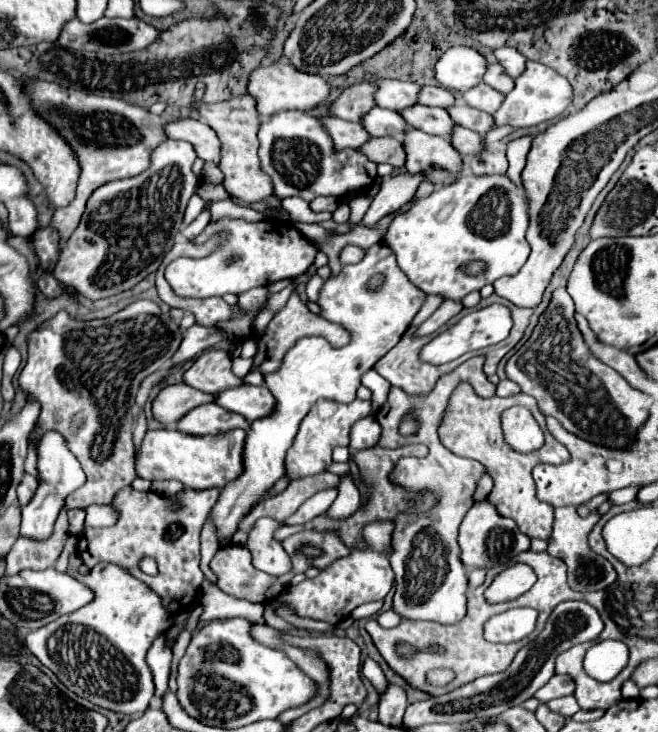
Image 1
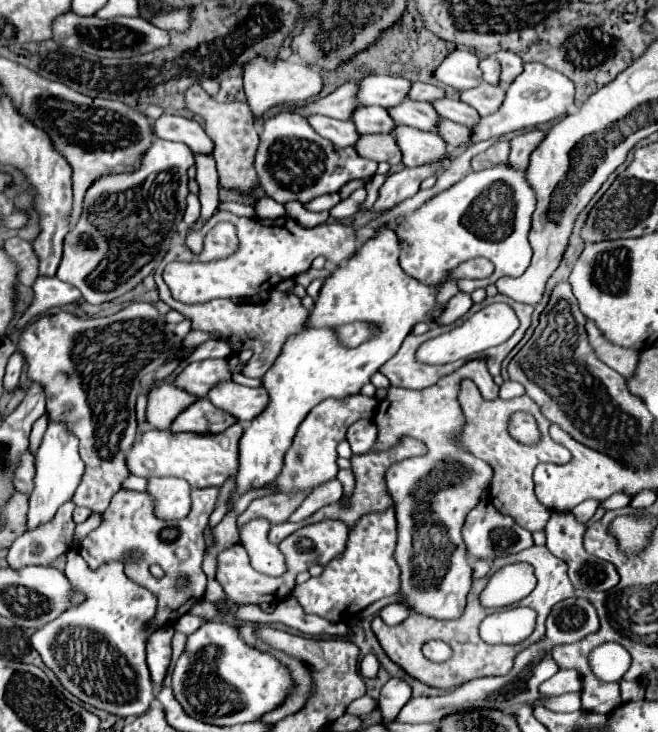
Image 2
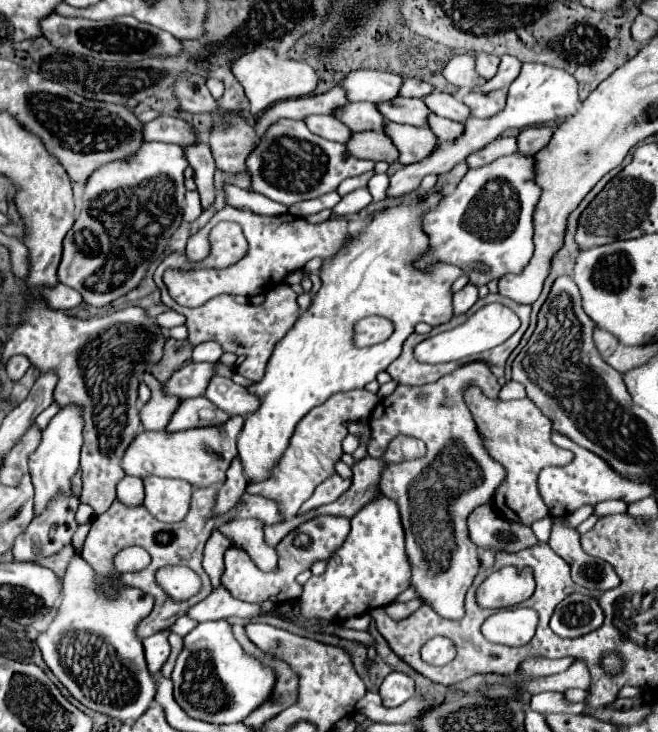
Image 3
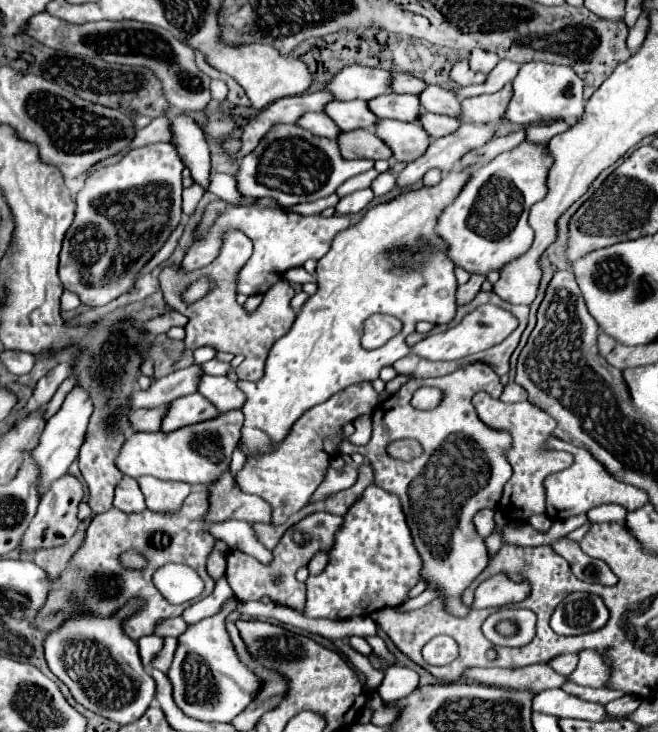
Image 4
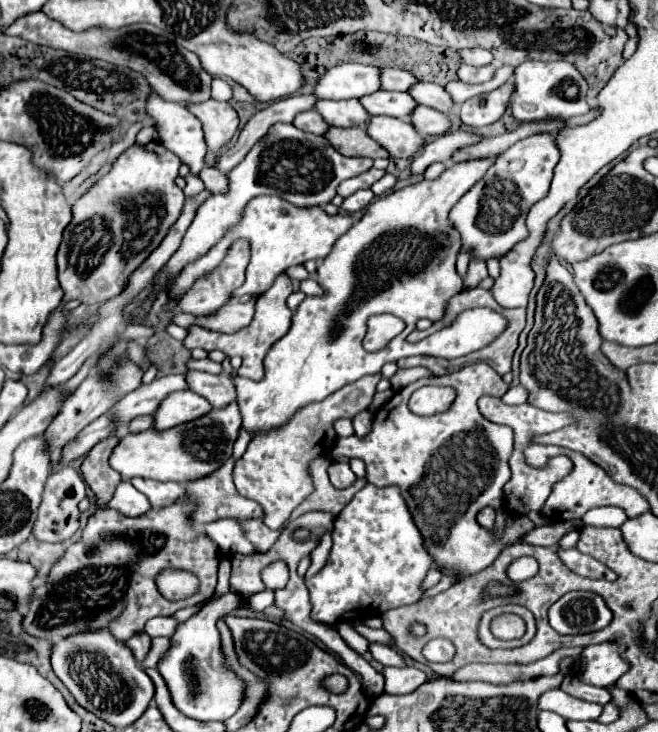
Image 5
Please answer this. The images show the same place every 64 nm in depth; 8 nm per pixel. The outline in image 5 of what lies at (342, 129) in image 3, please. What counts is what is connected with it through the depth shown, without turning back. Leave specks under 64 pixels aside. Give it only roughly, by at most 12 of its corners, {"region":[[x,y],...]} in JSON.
{"region":[[314,110],[300,112],[292,124],[310,134],[324,134],[328,124]]}

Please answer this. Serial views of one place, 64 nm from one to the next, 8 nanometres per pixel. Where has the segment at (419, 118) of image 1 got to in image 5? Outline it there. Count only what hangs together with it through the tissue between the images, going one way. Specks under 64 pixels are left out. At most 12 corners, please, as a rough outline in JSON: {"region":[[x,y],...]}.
{"region":[[408,92],[360,98],[370,116],[402,118],[416,106]]}

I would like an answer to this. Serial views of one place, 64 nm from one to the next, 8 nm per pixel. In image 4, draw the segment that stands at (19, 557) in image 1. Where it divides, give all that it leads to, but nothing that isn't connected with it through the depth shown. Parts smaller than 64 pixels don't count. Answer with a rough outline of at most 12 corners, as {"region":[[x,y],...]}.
{"region":[[72,474],[50,484],[20,550],[54,548],[80,526],[84,488]]}

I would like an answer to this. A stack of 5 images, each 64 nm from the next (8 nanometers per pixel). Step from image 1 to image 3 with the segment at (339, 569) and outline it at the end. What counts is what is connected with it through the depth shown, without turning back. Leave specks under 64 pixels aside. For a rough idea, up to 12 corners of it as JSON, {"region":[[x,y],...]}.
{"region":[[372,498],[304,618],[340,622],[388,606],[412,576],[396,502]]}

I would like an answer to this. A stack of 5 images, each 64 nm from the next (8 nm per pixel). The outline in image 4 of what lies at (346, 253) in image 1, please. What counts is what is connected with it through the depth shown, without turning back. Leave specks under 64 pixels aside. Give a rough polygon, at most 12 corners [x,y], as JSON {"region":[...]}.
{"region":[[260,198],[226,212],[182,260],[208,266],[224,232],[254,242],[237,294],[264,294],[286,270],[320,260],[348,216],[302,216]]}

